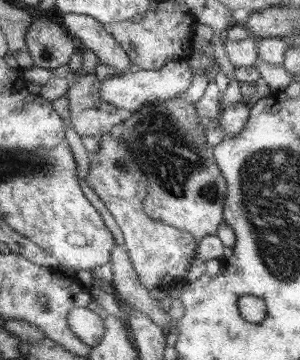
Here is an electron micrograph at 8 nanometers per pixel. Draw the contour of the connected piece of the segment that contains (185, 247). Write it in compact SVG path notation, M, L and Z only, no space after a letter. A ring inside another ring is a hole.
M108 135L99 143L99 152L90 154L91 167L87 174L87 185L105 203L105 207L115 218L123 231L125 248L134 266L139 282L148 289L155 287L172 290L184 283L185 271L195 258L197 242L193 236L183 233L169 224L152 220L143 207L145 199L145 176L139 170L135 158L123 140Z

